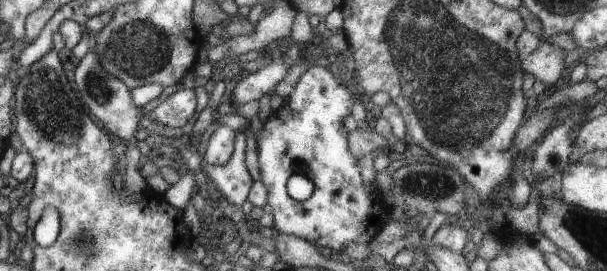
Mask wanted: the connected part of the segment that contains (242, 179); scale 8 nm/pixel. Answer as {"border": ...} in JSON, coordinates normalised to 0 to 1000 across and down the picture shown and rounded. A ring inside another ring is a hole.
{"border":[[[409,491],[386,494],[382,565],[369,601],[334,609],[333,627],[354,679],[364,723],[381,753],[397,753],[409,720],[415,657],[402,601],[405,528],[414,513]]]}

